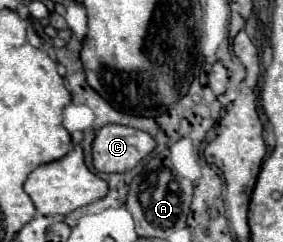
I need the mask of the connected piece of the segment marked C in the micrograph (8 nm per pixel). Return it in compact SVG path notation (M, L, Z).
M108 124L96 132L92 144L94 168L100 172L126 172L154 148L156 142L148 132L122 124Z

